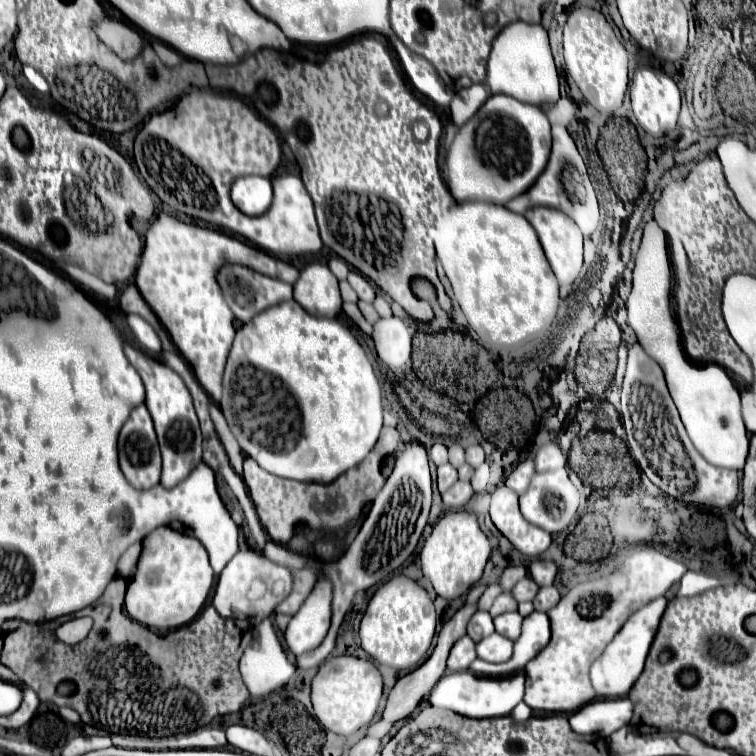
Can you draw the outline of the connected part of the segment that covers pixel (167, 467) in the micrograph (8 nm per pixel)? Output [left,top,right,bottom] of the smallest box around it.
[124,344,202,488]

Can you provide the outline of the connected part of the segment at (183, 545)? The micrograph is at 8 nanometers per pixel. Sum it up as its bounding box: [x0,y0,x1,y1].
[124,526,214,632]

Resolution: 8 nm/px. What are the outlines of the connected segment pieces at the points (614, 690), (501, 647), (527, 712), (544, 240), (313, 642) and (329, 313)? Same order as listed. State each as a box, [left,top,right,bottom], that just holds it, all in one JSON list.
[[590,598,666,698],[476,632,514,662],[510,702,532,722],[526,208,582,284],[284,578,332,656],[294,264,342,318]]

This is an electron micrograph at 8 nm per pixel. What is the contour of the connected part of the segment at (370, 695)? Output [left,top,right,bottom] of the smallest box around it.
[312,656,382,736]

